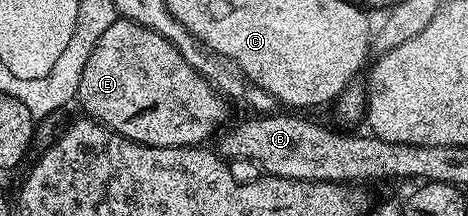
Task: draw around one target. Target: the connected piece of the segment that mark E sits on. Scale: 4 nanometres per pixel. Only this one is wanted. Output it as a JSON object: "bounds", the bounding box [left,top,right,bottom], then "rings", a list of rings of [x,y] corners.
{"bounds":[76,17,228,147],"rings":[[[120,17],[94,45],[78,81],[76,100],[88,118],[150,147],[200,146],[228,122],[228,100],[185,61],[170,41]]]}

